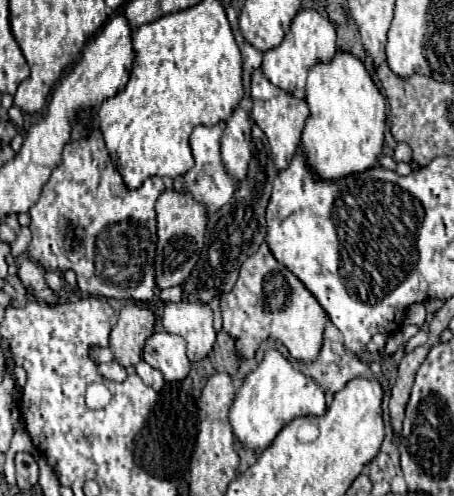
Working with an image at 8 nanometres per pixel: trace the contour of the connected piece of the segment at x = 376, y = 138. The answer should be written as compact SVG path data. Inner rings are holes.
M339 51L329 63L309 69L307 105L309 117L301 137L301 153L317 179L337 181L377 165L383 151L385 99L355 55Z

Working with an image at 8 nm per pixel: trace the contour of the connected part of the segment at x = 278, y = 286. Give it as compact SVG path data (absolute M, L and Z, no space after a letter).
M267 243L245 259L235 287L221 295L221 313L223 331L231 335L243 359L253 359L265 339L283 343L291 357L303 363L311 363L321 351L327 315L303 283L273 257Z

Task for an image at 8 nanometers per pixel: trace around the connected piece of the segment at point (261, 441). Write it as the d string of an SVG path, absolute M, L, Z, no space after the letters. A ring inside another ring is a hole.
M271 349L265 353L259 367L245 377L237 399L231 407L229 421L241 445L245 449L261 453L273 443L277 433L293 419L305 415L323 415L325 411L327 403L323 389L313 379L307 379L303 373L295 371L293 365L279 351Z

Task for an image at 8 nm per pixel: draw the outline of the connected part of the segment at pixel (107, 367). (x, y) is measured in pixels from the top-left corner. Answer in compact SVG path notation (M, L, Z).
M111 361L111 363L101 363L99 367L99 373L105 377L105 379L111 379L111 381L123 381L127 377L125 373L125 367L121 367L119 363Z

